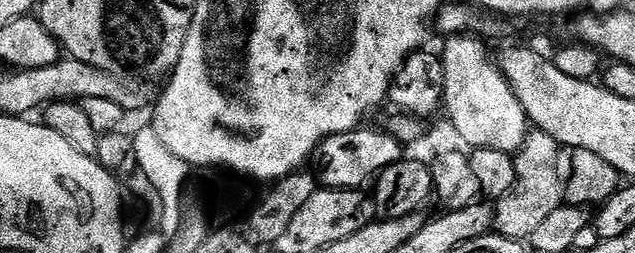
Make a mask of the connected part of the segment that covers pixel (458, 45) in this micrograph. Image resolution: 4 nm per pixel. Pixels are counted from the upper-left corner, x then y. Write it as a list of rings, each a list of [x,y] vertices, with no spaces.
[[[452,36],[446,43],[448,45],[441,49],[445,71],[442,108],[445,113],[447,109],[456,135],[464,141],[464,146],[471,145],[472,150],[492,149],[518,154],[528,139],[529,122],[527,112],[521,103],[517,103],[517,95],[513,95],[513,87],[509,87],[503,70],[493,57],[491,61],[483,46],[486,44],[474,36]]]

